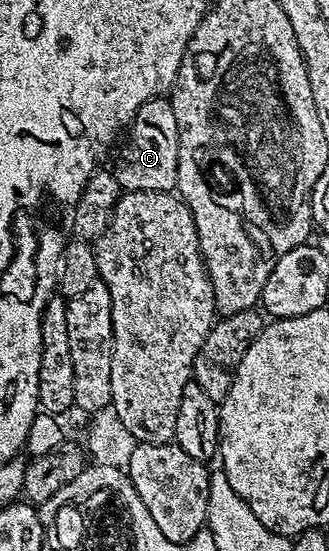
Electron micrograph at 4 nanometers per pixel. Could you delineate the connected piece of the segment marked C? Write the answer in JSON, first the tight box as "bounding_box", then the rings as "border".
{"bounding_box":[111,98,179,192],"border":[[[154,98],[139,106],[124,140],[117,161],[111,165],[113,177],[122,189],[127,192],[173,192],[179,170],[179,130],[172,103],[165,98]]]}

